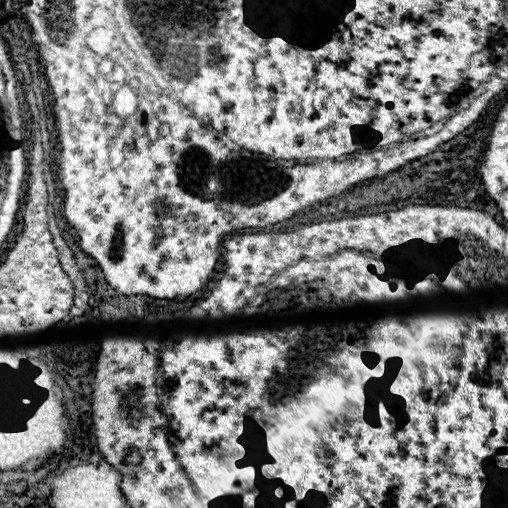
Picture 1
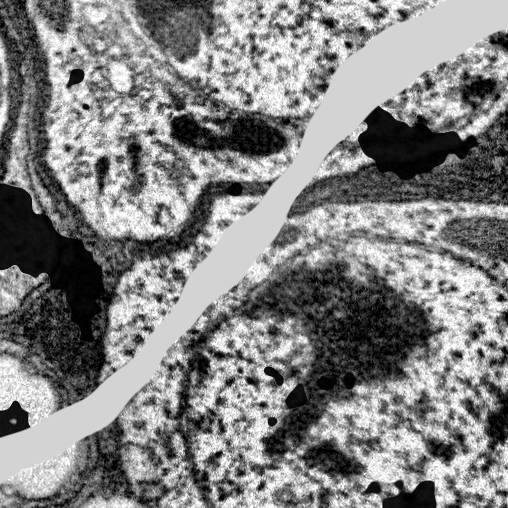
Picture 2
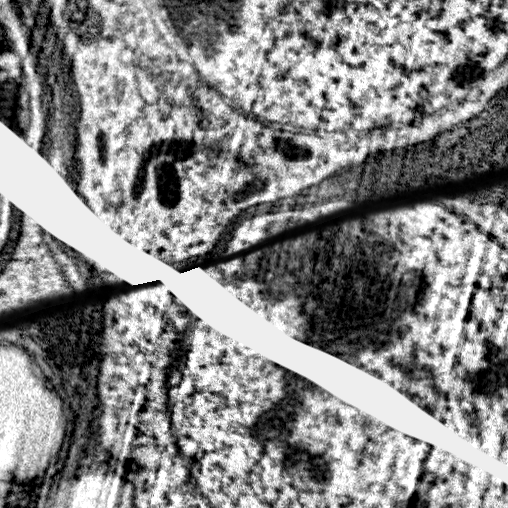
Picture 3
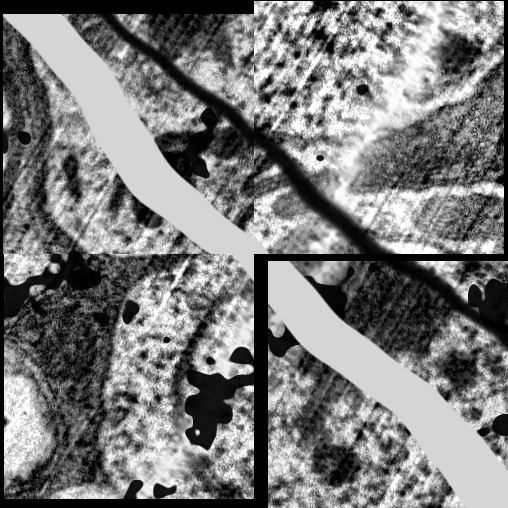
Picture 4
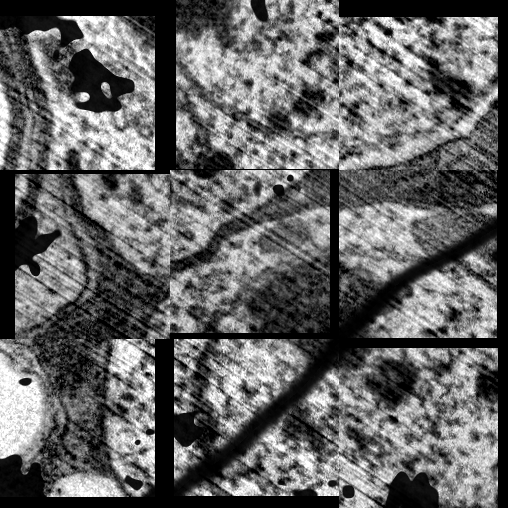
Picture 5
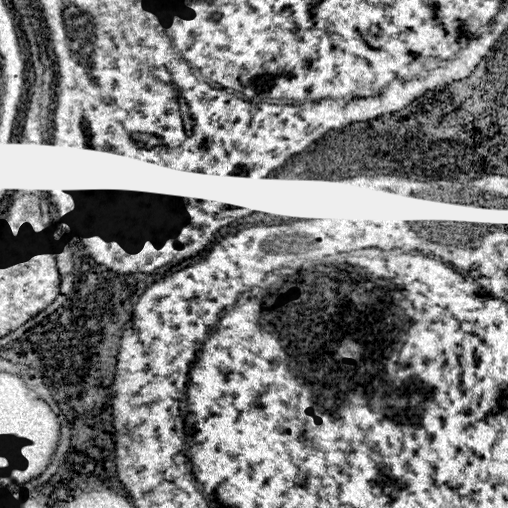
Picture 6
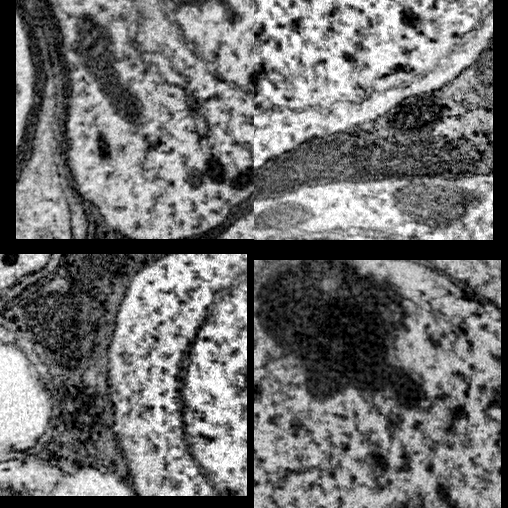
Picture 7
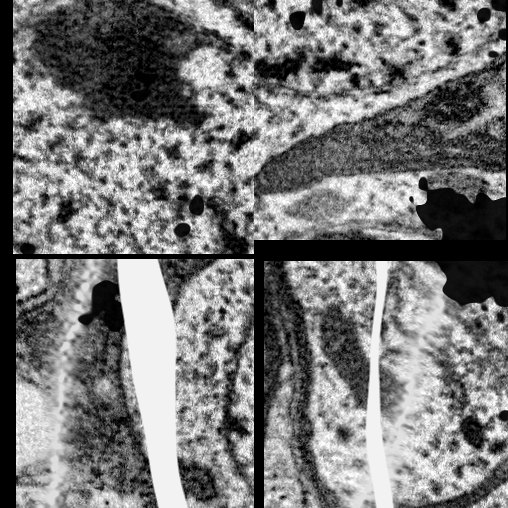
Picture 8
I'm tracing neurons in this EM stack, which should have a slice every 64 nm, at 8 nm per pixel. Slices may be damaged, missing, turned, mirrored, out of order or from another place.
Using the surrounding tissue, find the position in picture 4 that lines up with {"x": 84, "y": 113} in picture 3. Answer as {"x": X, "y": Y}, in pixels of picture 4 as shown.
{"x": 56, "y": 144}

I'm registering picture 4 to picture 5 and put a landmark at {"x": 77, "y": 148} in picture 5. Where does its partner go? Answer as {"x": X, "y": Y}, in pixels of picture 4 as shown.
{"x": 75, "y": 152}

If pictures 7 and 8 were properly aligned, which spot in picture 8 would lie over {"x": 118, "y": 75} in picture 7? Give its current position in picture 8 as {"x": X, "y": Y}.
{"x": 361, "y": 360}

